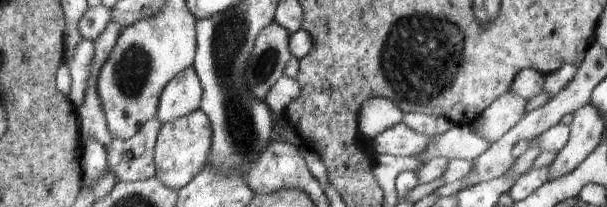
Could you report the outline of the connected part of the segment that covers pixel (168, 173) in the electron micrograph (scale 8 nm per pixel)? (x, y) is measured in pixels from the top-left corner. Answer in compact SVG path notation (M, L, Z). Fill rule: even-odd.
M195 110L183 118L162 124L154 148L154 161L157 170L155 178L171 190L187 186L208 162L209 149L213 140L209 117L203 110Z

